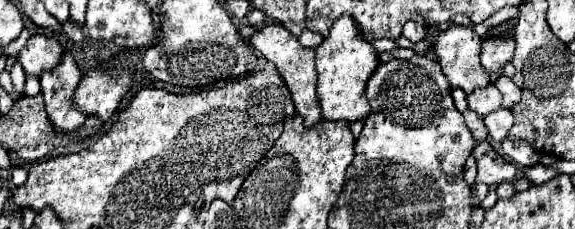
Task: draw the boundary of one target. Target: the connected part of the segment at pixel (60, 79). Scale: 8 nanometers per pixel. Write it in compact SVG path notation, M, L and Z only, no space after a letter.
M70 54L64 56L64 64L60 64L56 72L46 72L40 76L48 120L56 132L72 132L86 120L82 112L76 112L68 104L72 98L72 88L76 88L76 78L80 78L80 68Z

